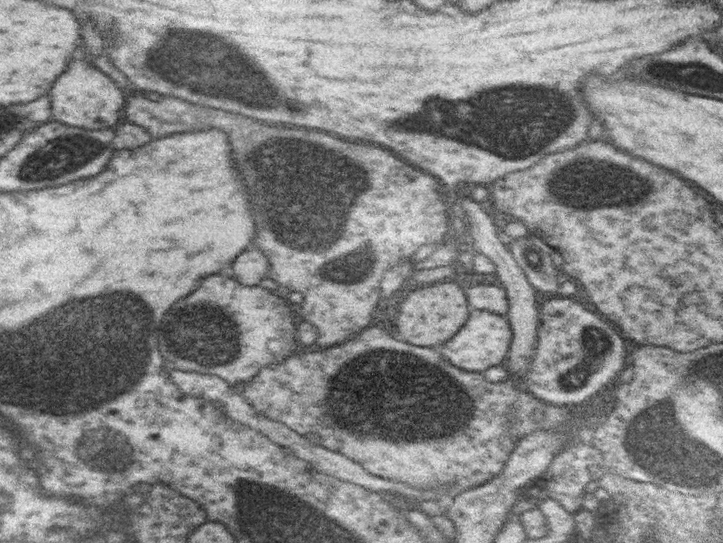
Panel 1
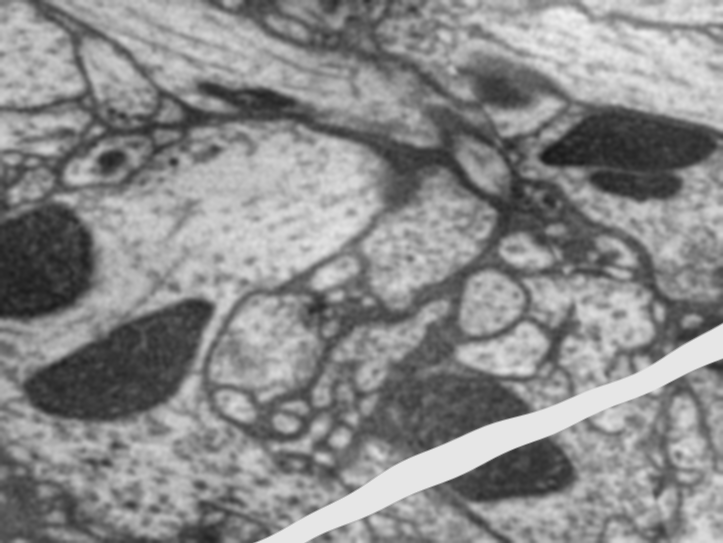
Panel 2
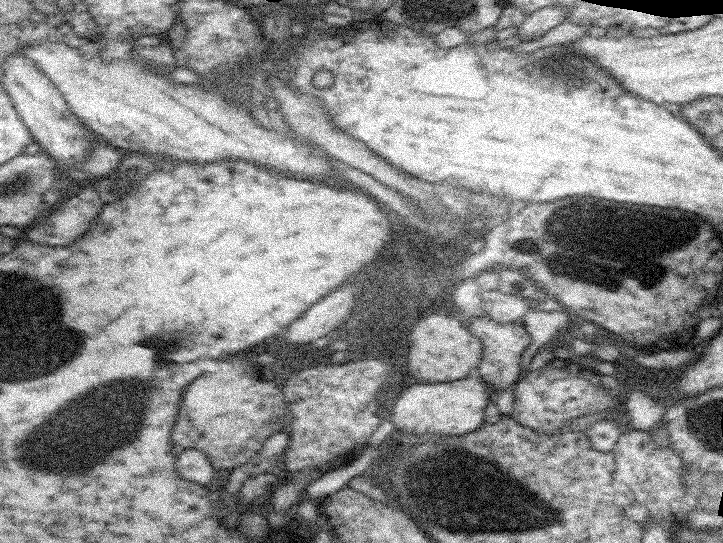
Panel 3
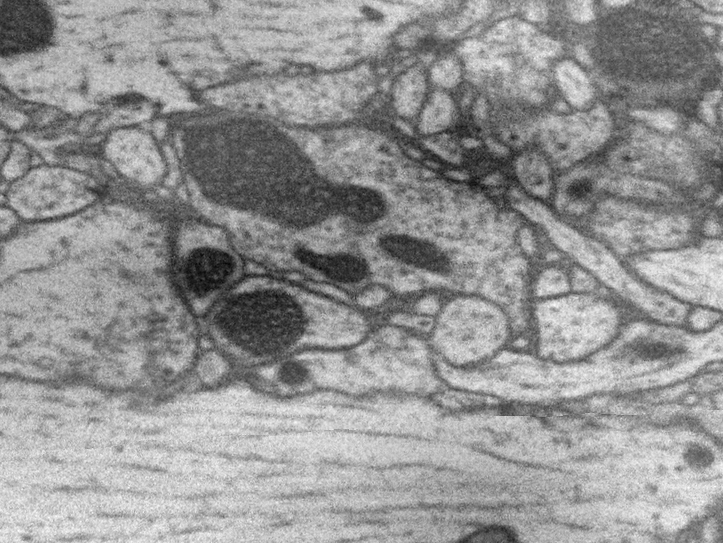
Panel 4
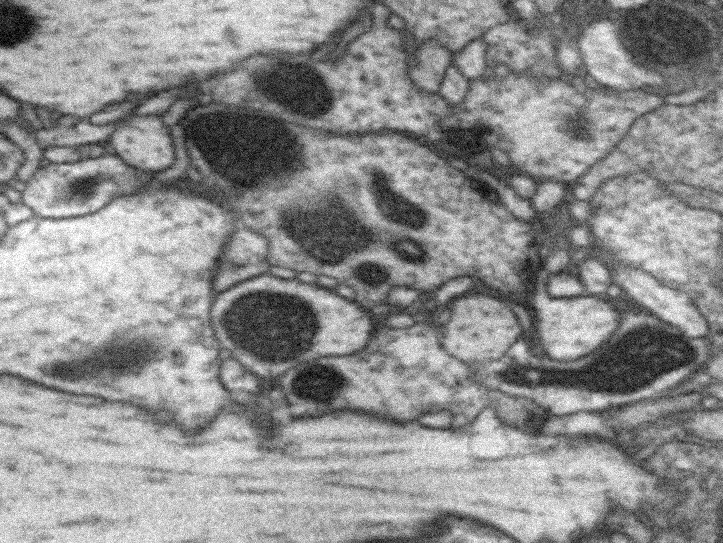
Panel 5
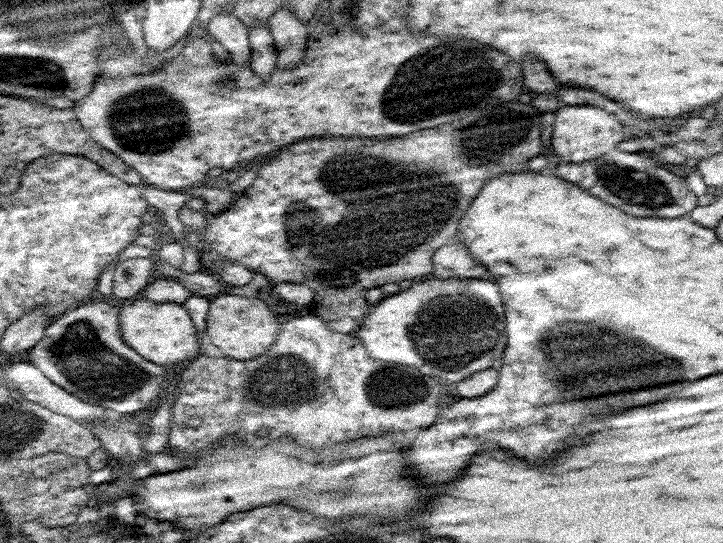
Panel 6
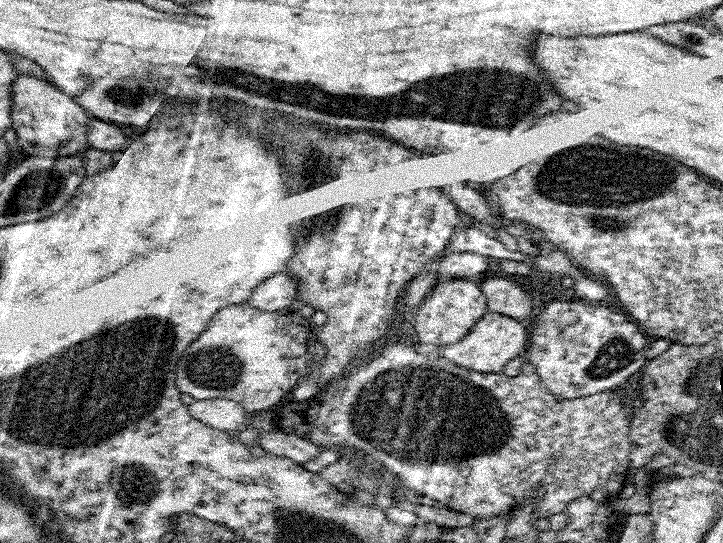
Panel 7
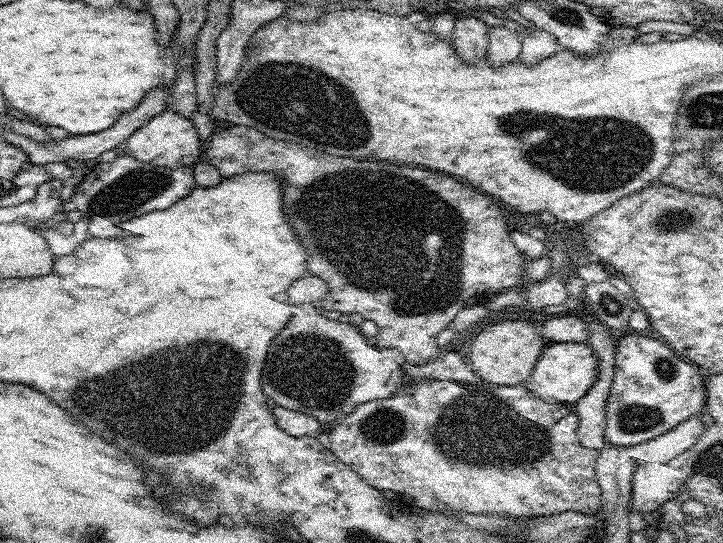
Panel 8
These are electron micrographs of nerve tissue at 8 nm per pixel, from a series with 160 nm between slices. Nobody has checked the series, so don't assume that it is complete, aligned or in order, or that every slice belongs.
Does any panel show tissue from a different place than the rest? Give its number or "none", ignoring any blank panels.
none

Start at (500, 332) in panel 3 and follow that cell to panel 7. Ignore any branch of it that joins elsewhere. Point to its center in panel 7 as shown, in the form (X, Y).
(504, 295)

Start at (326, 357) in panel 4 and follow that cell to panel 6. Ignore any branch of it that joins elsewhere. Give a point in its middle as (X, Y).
(317, 387)

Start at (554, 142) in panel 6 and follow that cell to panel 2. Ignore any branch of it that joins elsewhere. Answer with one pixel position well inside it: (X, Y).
(127, 101)

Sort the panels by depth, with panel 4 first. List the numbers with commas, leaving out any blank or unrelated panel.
4, 5, 6, 8, 1, 7, 2, 3

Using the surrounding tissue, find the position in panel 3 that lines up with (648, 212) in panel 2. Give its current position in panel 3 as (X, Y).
(620, 305)

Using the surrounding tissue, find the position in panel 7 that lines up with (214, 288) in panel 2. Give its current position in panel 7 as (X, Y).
(179, 307)

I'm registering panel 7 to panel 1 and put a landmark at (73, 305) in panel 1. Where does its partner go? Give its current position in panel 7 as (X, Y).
(90, 339)

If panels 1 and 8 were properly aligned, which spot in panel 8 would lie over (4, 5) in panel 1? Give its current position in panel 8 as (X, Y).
(82, 35)

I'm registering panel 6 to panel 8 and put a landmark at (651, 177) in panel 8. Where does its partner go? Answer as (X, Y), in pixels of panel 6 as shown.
(98, 141)

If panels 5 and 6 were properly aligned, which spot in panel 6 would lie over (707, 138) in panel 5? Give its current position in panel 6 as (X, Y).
(15, 138)

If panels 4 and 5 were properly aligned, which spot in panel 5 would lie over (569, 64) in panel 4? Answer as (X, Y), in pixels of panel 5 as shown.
(583, 63)

